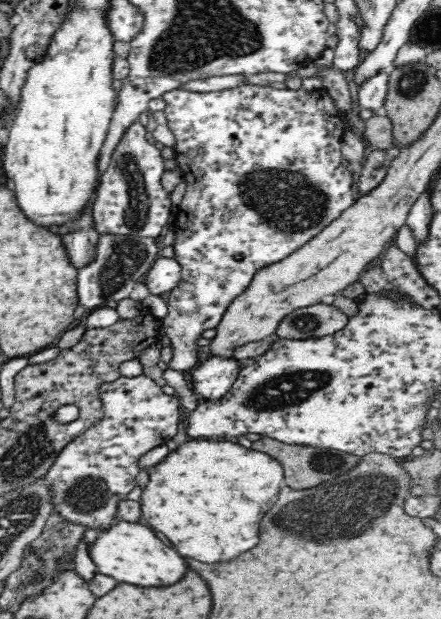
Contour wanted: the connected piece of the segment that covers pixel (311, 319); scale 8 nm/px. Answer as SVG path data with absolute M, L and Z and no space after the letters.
M324 300L317 305L295 309L287 314L280 321L275 338L302 340L325 337L343 329L349 318L332 302Z

